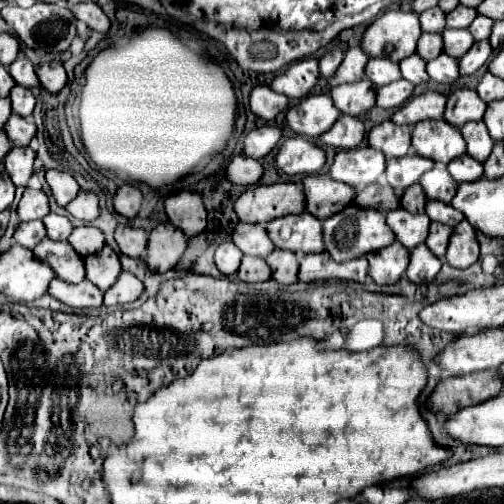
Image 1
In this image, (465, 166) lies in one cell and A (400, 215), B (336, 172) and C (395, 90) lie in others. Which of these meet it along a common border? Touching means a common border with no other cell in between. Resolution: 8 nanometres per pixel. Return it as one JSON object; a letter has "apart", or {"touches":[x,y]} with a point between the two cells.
{"A":"apart","B":"apart","C":"apart"}

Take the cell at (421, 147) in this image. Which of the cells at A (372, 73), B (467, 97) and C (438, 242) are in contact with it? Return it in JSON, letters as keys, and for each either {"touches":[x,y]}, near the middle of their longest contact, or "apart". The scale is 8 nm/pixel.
{"A":"apart","B":{"touches":[450,123]},"C":"apart"}

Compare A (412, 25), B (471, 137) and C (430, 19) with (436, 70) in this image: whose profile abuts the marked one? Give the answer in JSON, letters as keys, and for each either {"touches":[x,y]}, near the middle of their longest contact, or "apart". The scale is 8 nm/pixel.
{"A":"apart","B":"apart","C":"apart"}

